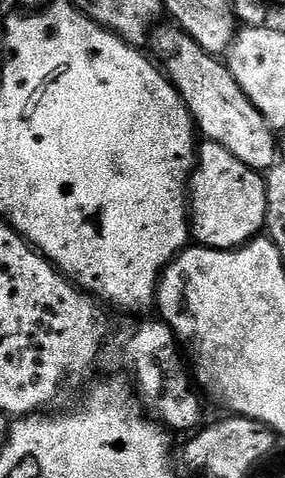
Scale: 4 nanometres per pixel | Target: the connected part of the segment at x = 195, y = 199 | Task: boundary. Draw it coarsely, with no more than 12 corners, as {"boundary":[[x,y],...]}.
{"boundary":[[203,141],[193,241],[237,250],[266,230],[265,177]]}

